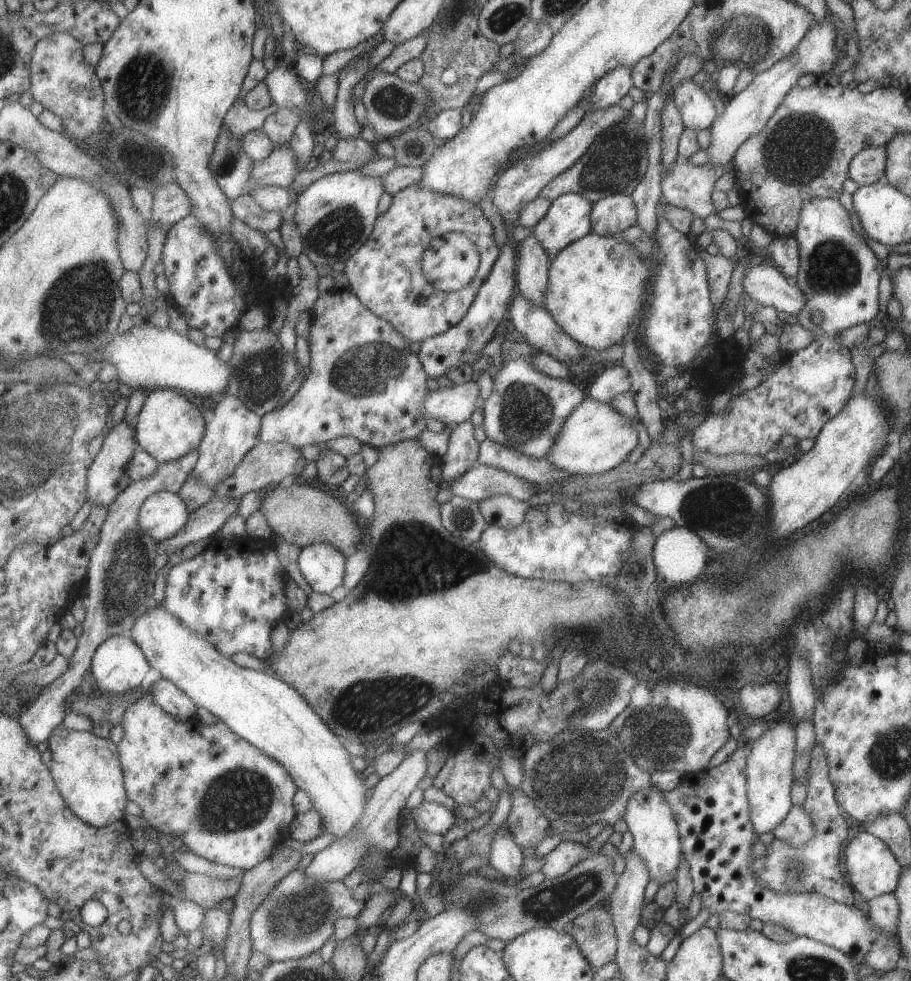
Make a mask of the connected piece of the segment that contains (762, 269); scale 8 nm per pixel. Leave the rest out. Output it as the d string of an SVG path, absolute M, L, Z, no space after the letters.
M760 263L743 270L742 288L753 299L776 312L787 312L794 317L804 303L803 293L798 289L795 278L785 279L776 266Z

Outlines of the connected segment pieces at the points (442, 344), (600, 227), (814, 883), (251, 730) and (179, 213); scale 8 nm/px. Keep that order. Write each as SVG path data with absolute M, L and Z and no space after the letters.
M503 221L505 229L505 242L498 249L498 255L492 264L491 270L483 284L479 285L475 298L468 311L461 316L460 321L444 333L429 337L420 342L419 352L416 354L420 360L427 377L436 378L445 375L451 368L461 367L463 364L471 365L480 357L481 350L496 333L500 323L505 323L509 316L511 300L516 288L516 248L511 246L511 223Z
M607 195L593 204L588 219L592 224L591 233L602 237L620 234L636 224L636 206L630 195Z
M813 743L811 747L807 776L808 791L801 806L812 822L814 835L807 842L794 847L782 840L773 839L772 843L765 846L763 856L751 859L748 866L750 875L756 878L760 885L780 895L817 893L838 903L852 905L853 888L845 883L839 868L839 859L842 858L843 846L847 842L850 820L836 801L834 786L828 775L826 756L819 743Z
M164 602L152 606L133 625L132 637L142 646L147 660L165 679L178 684L199 707L204 707L219 720L225 721L232 731L247 739L263 752L271 755L286 767L294 779L297 790L302 790L311 801L311 806L320 818L322 834L331 834L334 840L345 837L364 811L364 775L351 767L350 754L330 727L318 717L309 703L294 689L270 672L246 669L238 666L227 655L215 648L207 639L192 631L179 617L167 610Z
M179 183L163 186L161 191L153 194L152 215L149 219L153 225L170 228L181 219L191 214L191 201Z

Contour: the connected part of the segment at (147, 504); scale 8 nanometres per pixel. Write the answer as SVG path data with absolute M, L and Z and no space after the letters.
M159 491L143 503L140 525L159 543L173 538L191 518L190 507L179 493Z

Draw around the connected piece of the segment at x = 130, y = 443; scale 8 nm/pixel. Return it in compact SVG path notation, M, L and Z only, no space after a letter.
M123 419L108 431L103 448L94 457L94 464L88 473L88 496L93 502L92 506L112 505L124 490L135 483L130 477L130 464L139 449L135 421Z

